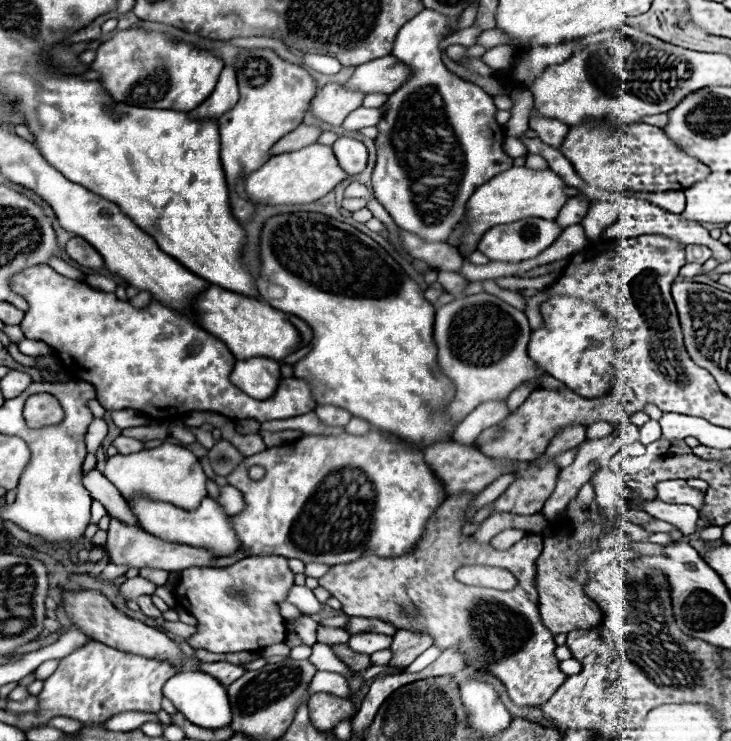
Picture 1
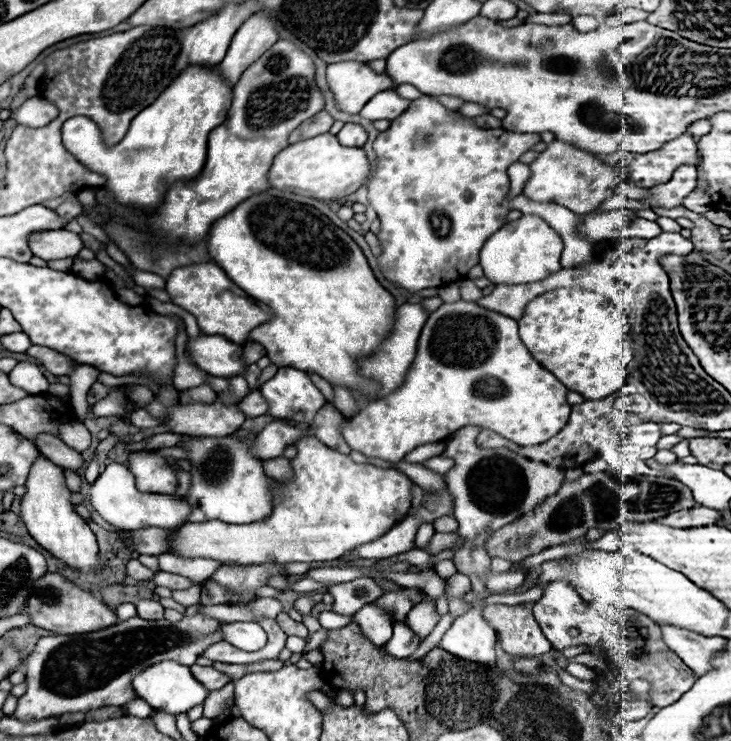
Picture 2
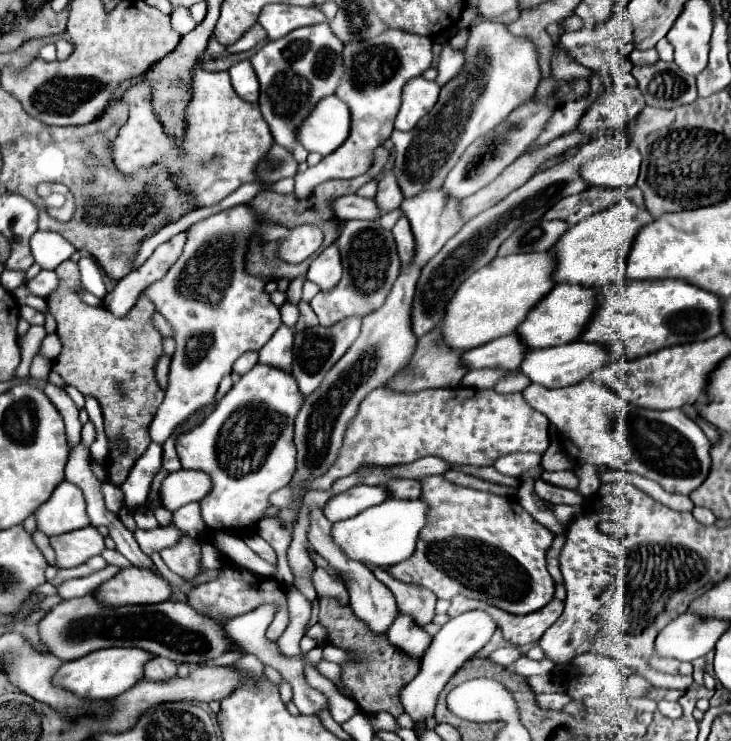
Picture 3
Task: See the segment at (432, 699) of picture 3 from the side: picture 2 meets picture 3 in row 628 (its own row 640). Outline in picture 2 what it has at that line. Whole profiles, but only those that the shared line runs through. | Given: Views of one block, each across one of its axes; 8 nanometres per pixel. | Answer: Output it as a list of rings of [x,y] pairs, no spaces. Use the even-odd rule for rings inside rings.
[[[486,596],[472,600],[472,608],[452,622],[438,644],[442,650],[448,650],[460,658],[468,658],[472,662],[494,664],[496,632],[482,618],[484,600]]]

